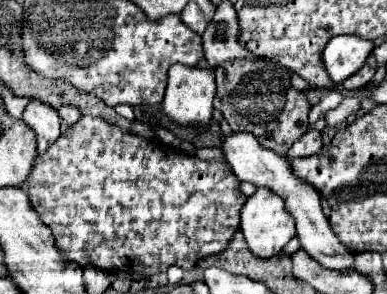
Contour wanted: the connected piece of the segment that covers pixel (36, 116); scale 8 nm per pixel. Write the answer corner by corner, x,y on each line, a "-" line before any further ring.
33,100
25,112
23,112
23,120
33,128
33,132
37,134
37,152
45,152
57,138
59,138
59,126
61,126
61,118
57,114
57,110
49,104
43,104
39,100

